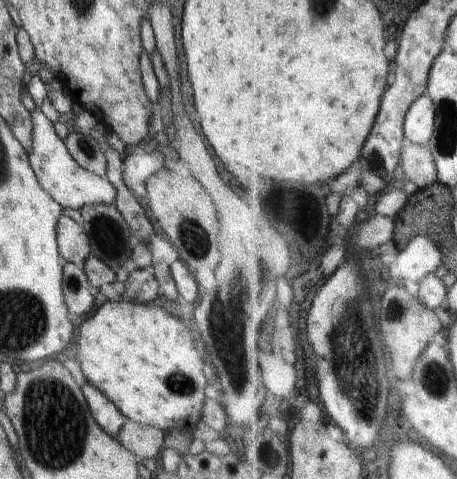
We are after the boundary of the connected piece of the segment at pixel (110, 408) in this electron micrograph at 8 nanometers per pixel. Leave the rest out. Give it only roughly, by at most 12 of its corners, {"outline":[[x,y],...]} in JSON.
{"outline":[[87,381],[81,392],[95,423],[118,439],[127,418]]}

